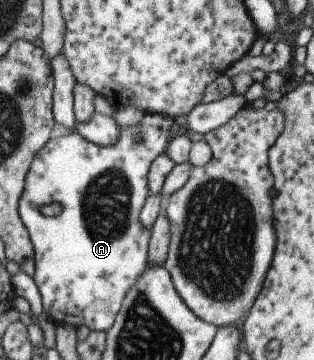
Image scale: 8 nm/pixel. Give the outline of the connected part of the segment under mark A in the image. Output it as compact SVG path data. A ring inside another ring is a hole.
M143 113L142 118L134 127L118 126L118 137L114 143L107 146L99 146L89 142L75 131L65 132L60 126L56 126L50 134L47 142L35 153L30 160L27 174L23 181L23 188L18 200L18 215L27 230L29 240L32 244L32 259L34 260L33 282L37 287L40 299L42 300L42 312L49 316L55 325L68 324L71 326L87 326L89 330L106 331L111 328L116 314L120 309L123 297L126 292L135 284L139 275L144 271L146 266L146 250L151 231L146 229L138 219L140 208L143 206L147 198L148 186L146 183L146 172L148 171L151 161L160 154L165 152L167 143L174 134L169 132L169 128L173 126L174 120L171 117L159 113ZM50 205L58 205L59 211L50 210Z

